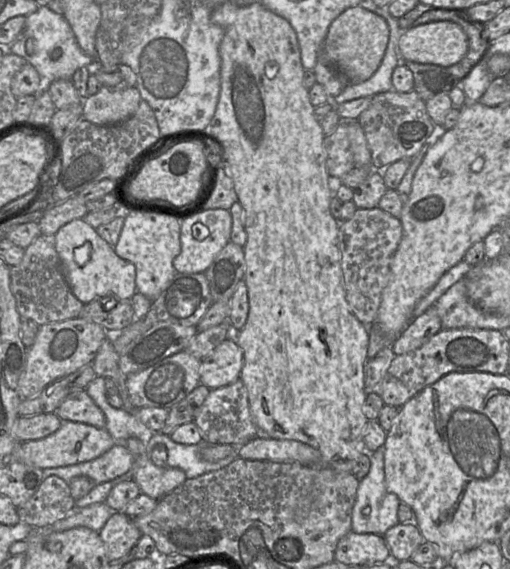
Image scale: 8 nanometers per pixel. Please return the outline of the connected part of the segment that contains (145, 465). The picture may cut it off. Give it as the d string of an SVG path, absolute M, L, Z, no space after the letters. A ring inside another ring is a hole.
M132 437L125 444L135 460L132 465L133 480L141 493L160 500L186 481L183 470L156 466L146 454L146 446L140 439Z

